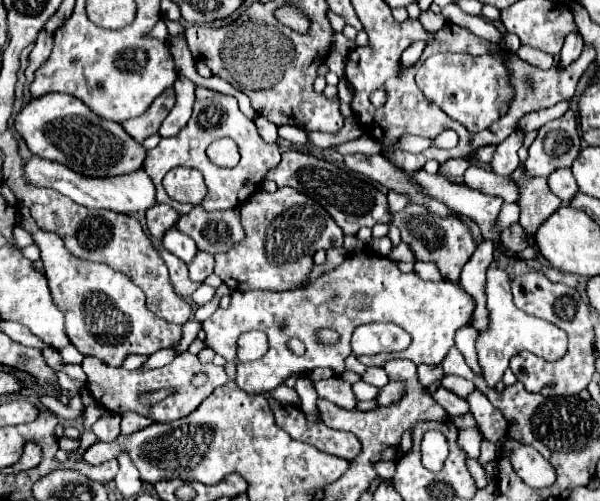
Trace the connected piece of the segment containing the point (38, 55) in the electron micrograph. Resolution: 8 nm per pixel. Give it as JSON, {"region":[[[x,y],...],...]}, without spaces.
{"region":[[[42,30],[36,38],[32,52],[30,52],[30,62],[28,62],[28,68],[26,68],[26,82],[24,82],[24,102],[30,100],[28,84],[34,80],[34,72],[38,70],[38,66],[42,66],[46,62],[46,58],[50,58],[50,50],[52,50],[52,34]]]}

